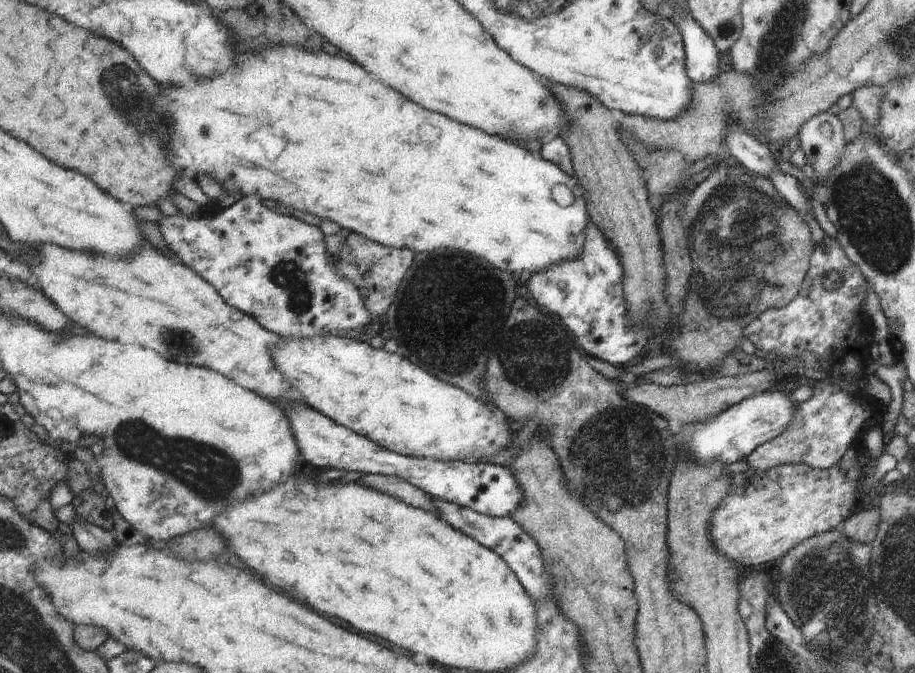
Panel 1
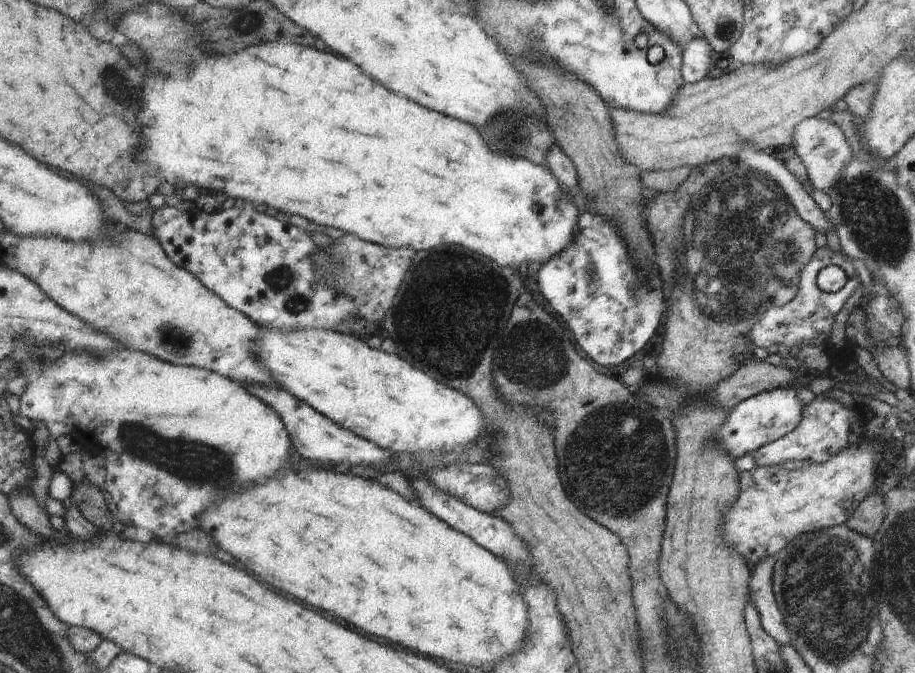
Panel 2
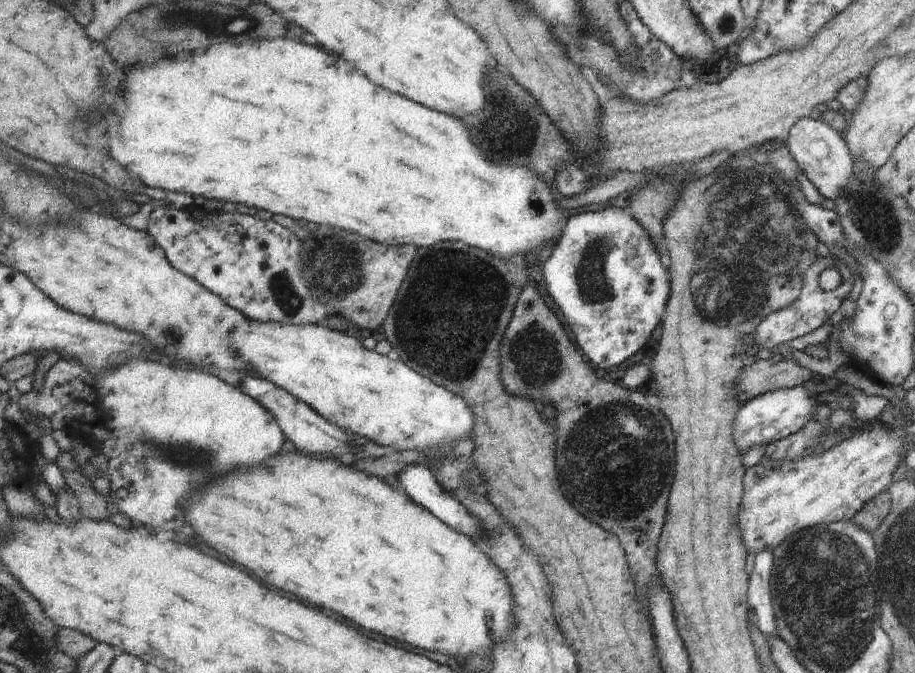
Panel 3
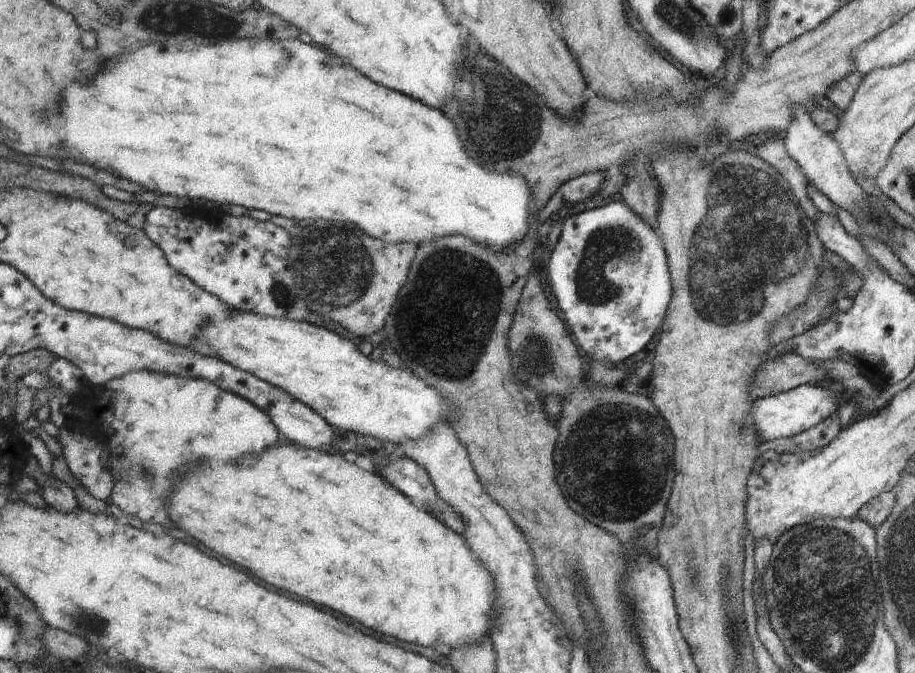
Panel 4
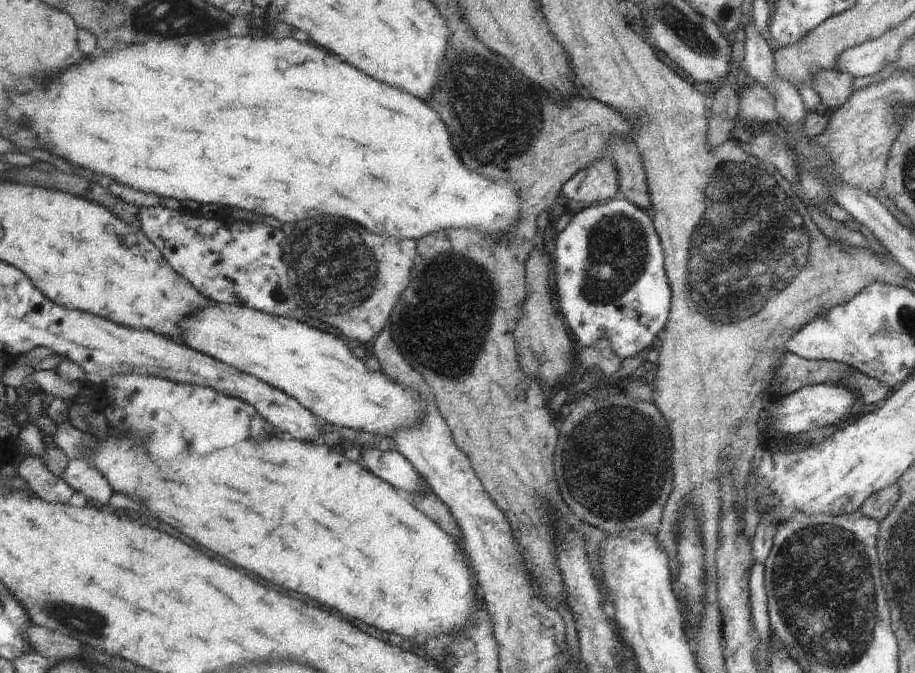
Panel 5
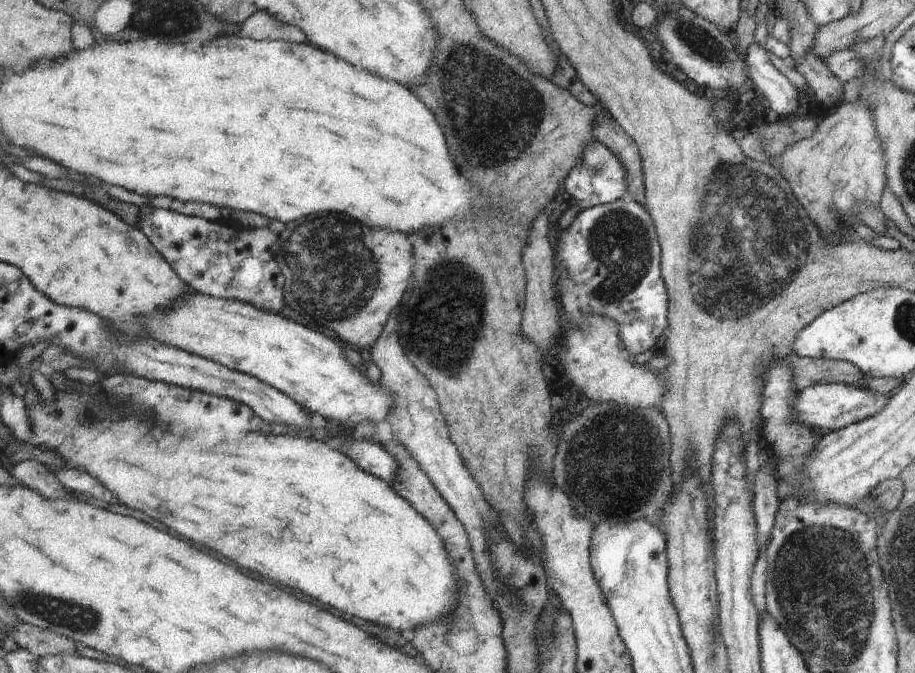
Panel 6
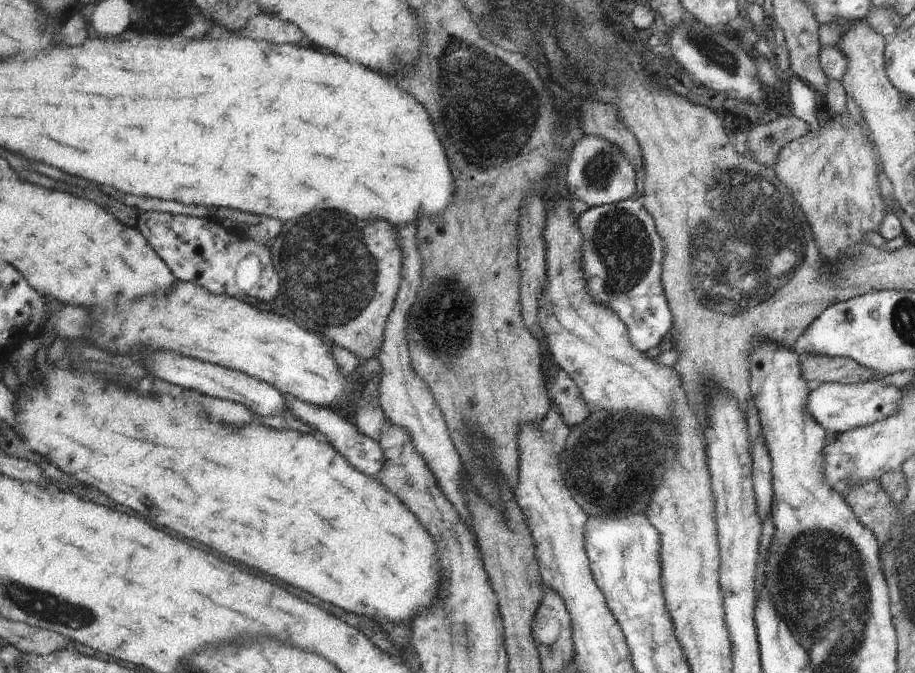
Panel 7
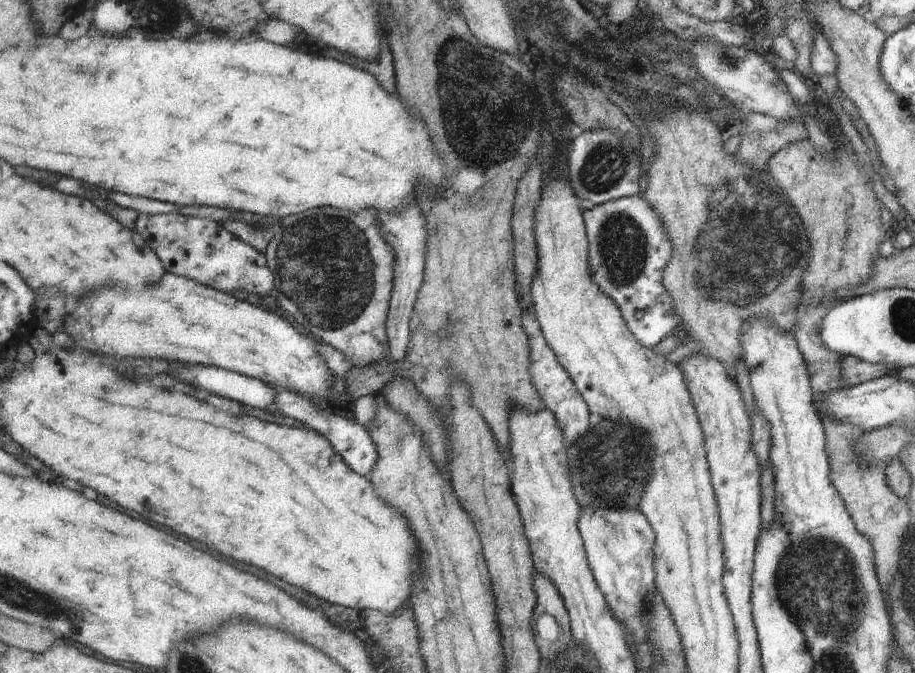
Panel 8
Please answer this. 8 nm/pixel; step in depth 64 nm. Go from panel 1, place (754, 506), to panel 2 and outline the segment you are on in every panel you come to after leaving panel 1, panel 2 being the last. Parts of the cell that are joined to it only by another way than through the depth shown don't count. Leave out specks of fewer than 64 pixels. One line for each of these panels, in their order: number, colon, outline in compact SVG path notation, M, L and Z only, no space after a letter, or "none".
2: M865 442L861 446L847 446L837 456L833 456L825 464L813 464L811 460L805 462L783 462L771 468L753 468L749 472L739 474L735 480L739 486L739 494L735 502L721 512L721 536L723 542L743 556L743 560L757 564L763 558L775 556L781 552L793 538L801 534L809 534L813 530L825 530L833 526L843 526L853 510L877 488L877 480L881 478L881 462L889 450L881 452L881 442Z

